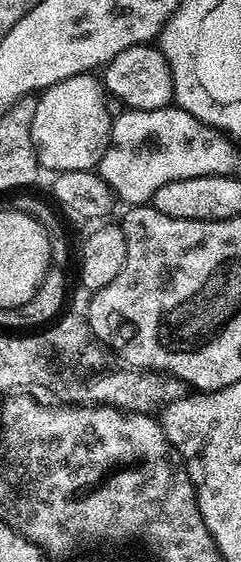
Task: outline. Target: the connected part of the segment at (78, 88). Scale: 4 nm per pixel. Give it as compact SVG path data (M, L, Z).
M85 74L64 78L51 88L45 89L37 97L38 105L36 114L32 118L32 142L38 155L38 163L51 174L59 174L66 171L88 171L99 167L102 156L109 147L111 141L112 113L106 105L108 93L103 81L96 78L97 75Z

